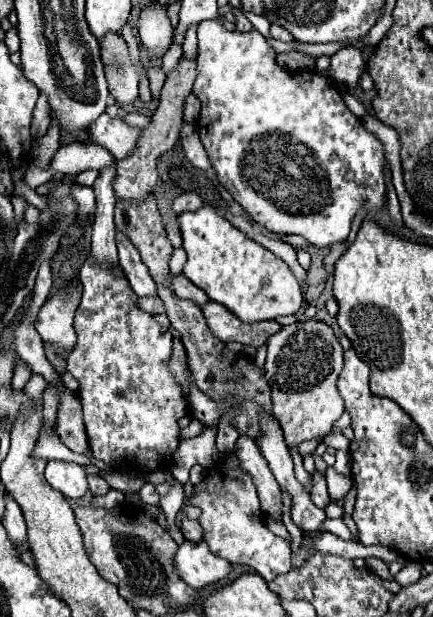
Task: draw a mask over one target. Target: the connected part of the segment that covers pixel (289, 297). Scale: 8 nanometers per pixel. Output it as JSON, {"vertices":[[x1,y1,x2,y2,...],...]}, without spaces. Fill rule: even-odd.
{"vertices":[[203,205,197,211,181,213,179,225,183,233,183,249,187,251,183,273,203,289,211,301,225,305,245,323,273,321,275,317,297,313,303,295,289,265,233,227,215,211,215,207]]}

